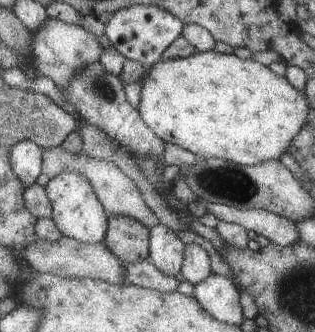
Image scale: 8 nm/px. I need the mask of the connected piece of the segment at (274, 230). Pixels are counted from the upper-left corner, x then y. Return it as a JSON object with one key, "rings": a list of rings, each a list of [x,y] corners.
{"rings":[[[215,202],[206,206],[207,212],[212,212],[221,221],[238,224],[244,230],[252,230],[256,234],[262,234],[278,247],[288,246],[296,242],[298,230],[294,223],[286,218],[280,218],[264,209],[239,209],[226,204]]]}

